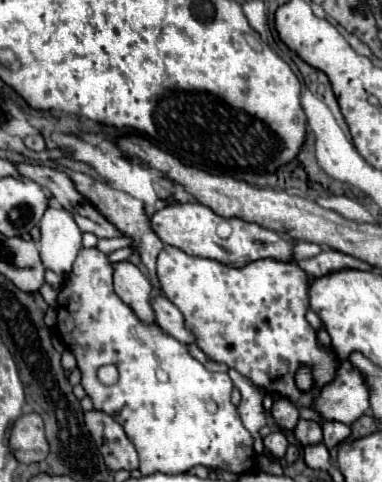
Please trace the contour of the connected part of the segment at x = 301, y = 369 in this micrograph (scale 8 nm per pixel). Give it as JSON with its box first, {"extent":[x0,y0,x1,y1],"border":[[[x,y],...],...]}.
{"extent":[296,364,314,392],"border":[[[300,364],[298,366],[298,372],[296,372],[296,388],[300,392],[308,392],[308,390],[314,388],[314,376],[312,376],[310,366],[306,366],[306,364]]]}

